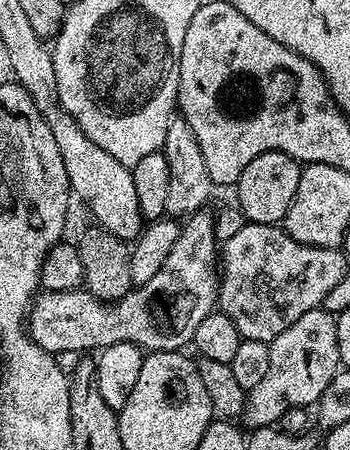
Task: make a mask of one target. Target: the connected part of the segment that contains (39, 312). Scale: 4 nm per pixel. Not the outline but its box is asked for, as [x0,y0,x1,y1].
[27,212,219,356]

